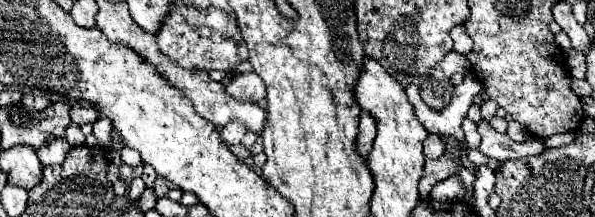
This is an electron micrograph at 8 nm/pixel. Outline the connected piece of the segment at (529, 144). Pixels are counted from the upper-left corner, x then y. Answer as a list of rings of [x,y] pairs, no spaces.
[[[486,119],[478,121],[478,133],[482,137],[482,143],[480,143],[478,151],[492,157],[492,159],[498,159],[498,161],[502,161],[502,159],[520,159],[524,155],[536,155],[536,153],[544,151],[544,145],[542,145],[540,139],[530,137],[524,143],[516,143],[516,141],[504,137],[504,135],[496,133]]]

